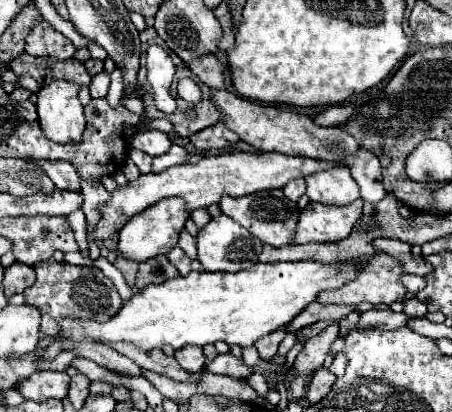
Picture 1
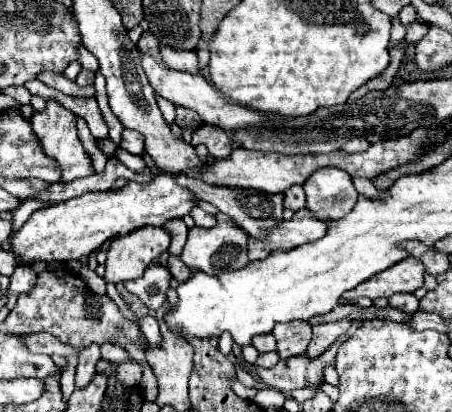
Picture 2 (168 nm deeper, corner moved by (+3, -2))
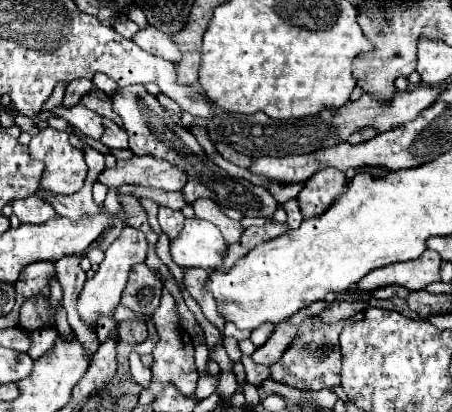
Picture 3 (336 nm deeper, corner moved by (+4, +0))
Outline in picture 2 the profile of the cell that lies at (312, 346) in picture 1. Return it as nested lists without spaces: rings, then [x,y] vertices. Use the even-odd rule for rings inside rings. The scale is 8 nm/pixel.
[[[340,320],[340,322],[326,322],[326,324],[316,324],[314,326],[314,334],[312,334],[312,342],[306,350],[308,358],[318,358],[332,342],[336,342],[348,328],[350,328],[352,320]]]

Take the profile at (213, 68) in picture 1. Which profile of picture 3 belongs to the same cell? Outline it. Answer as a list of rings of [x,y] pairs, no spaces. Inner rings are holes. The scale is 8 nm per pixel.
[[[147,26],[145,30],[139,30],[137,36],[133,36],[133,42],[137,46],[141,46],[143,50],[155,54],[155,56],[161,56],[161,58],[167,58],[171,62],[179,62],[181,60],[181,52],[177,48],[177,44],[163,32],[159,32],[157,28],[151,28]]]

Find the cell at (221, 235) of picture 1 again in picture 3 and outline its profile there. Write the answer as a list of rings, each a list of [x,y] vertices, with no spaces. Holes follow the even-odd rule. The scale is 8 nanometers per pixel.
[[[185,220],[183,232],[171,242],[173,262],[181,268],[217,270],[227,256],[227,242],[219,228],[207,220]]]

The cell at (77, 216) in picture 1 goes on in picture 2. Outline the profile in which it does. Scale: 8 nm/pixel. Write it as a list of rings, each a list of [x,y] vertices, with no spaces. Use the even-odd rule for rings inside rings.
[[[82,257],[82,267],[79,270],[80,277],[86,282],[86,285],[99,295],[107,295],[106,282],[103,277],[100,277],[96,272],[92,271],[88,266],[88,258]]]

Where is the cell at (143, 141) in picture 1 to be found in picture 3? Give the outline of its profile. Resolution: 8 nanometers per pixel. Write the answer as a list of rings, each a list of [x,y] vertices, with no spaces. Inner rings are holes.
[[[103,120],[103,126],[105,126],[105,132],[101,136],[101,142],[107,146],[107,148],[129,148],[129,136],[127,132],[117,126],[113,120]]]

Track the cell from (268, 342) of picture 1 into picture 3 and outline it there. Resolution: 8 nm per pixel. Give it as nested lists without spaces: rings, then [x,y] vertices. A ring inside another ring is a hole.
[[[271,324],[259,326],[259,328],[255,328],[255,332],[251,332],[251,342],[253,342],[255,346],[261,346],[263,342],[267,342],[267,338],[269,338],[269,334],[271,334],[271,332],[273,332]]]

